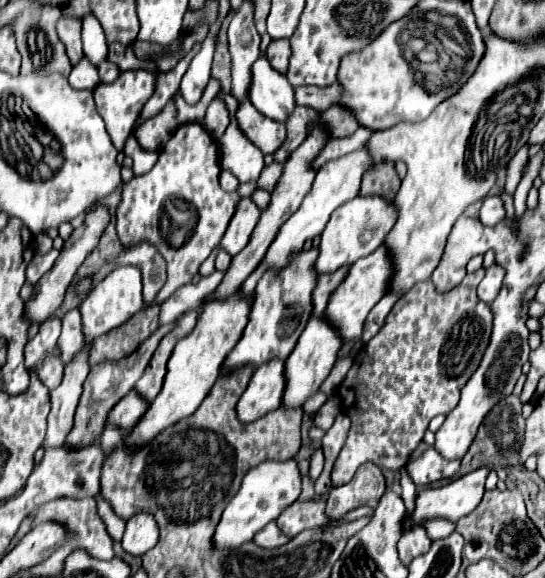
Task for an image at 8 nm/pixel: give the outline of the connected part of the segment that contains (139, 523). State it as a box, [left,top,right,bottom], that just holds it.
[122,512,158,556]

